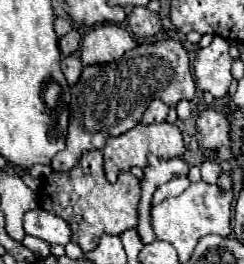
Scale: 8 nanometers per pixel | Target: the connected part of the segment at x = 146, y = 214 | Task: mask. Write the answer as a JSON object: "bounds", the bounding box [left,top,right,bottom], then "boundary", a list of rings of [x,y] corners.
{"bounds":[138,154,188,244],"boundary":[[[154,154],[148,156],[148,166],[144,168],[144,178],[140,180],[140,202],[138,202],[138,234],[142,244],[152,244],[156,240],[150,224],[150,208],[152,208],[152,196],[158,190],[158,186],[166,184],[168,180],[176,176],[186,176],[188,164],[182,158],[170,158],[160,160]]]}

